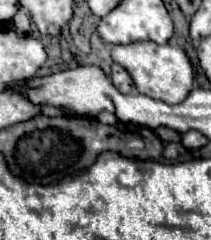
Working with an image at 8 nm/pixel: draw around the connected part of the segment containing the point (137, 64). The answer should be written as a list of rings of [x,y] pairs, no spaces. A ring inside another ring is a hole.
[[[138,41],[130,45],[114,45],[112,47],[112,59],[120,63],[134,79],[136,89],[142,95],[166,101],[166,103],[178,103],[188,97],[194,83],[194,71],[190,65],[188,55],[178,45],[156,45],[152,41]]]

